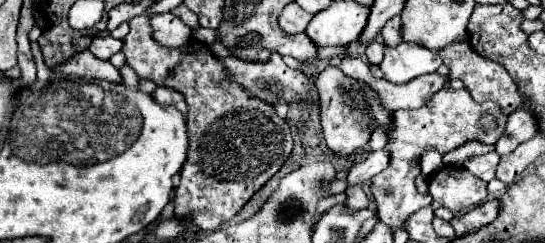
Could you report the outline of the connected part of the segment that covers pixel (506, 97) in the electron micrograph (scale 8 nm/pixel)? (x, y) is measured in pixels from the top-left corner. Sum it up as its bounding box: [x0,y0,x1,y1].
[443,62,523,114]

